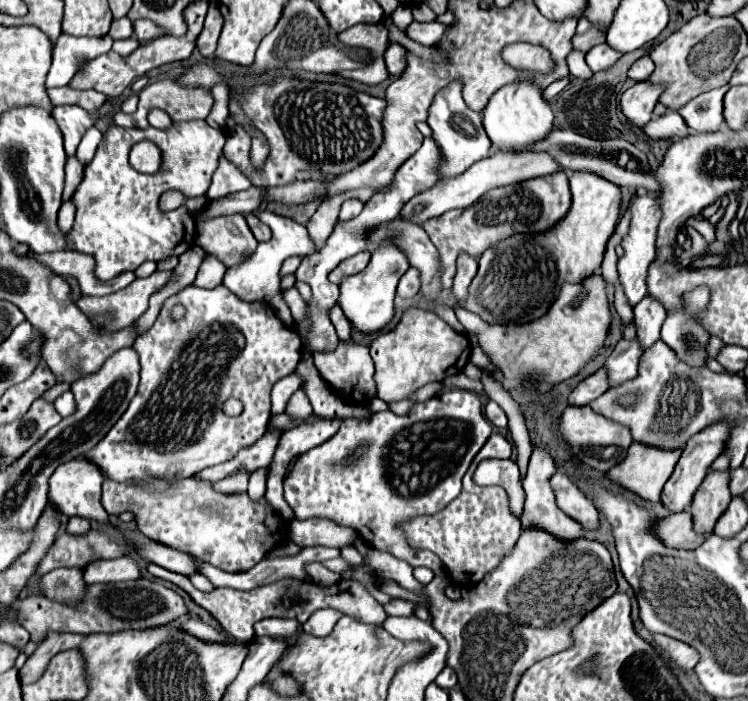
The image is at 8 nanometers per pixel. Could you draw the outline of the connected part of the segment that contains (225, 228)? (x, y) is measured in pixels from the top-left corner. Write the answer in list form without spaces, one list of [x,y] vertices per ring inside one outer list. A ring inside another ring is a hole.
[[[240,214],[216,218],[216,222],[208,222],[208,226],[198,226],[196,244],[218,256],[226,266],[242,262],[258,246],[244,216]]]

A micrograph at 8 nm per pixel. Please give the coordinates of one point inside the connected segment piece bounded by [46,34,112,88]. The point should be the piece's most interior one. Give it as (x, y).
(70, 54)

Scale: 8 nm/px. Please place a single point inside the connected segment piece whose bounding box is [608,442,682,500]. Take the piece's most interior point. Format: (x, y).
(647, 468)

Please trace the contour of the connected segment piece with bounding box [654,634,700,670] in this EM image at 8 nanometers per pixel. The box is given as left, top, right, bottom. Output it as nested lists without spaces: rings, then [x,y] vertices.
[[[656,634],[654,638],[656,638],[656,646],[658,646],[662,652],[666,652],[666,654],[670,656],[670,660],[672,660],[674,664],[682,666],[684,670],[692,670],[692,668],[698,664],[700,654],[698,654],[698,650],[694,650],[692,646],[680,642],[680,640],[674,640],[674,638],[666,636],[666,634]]]

